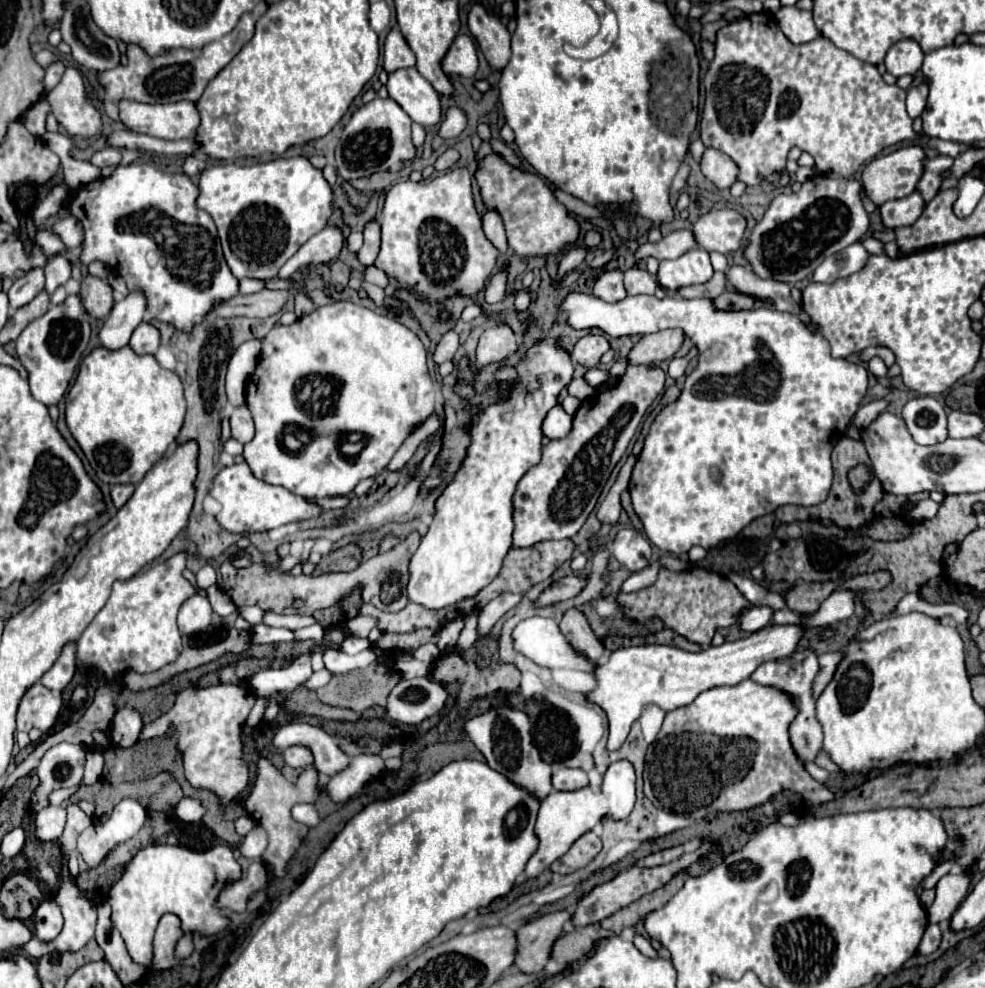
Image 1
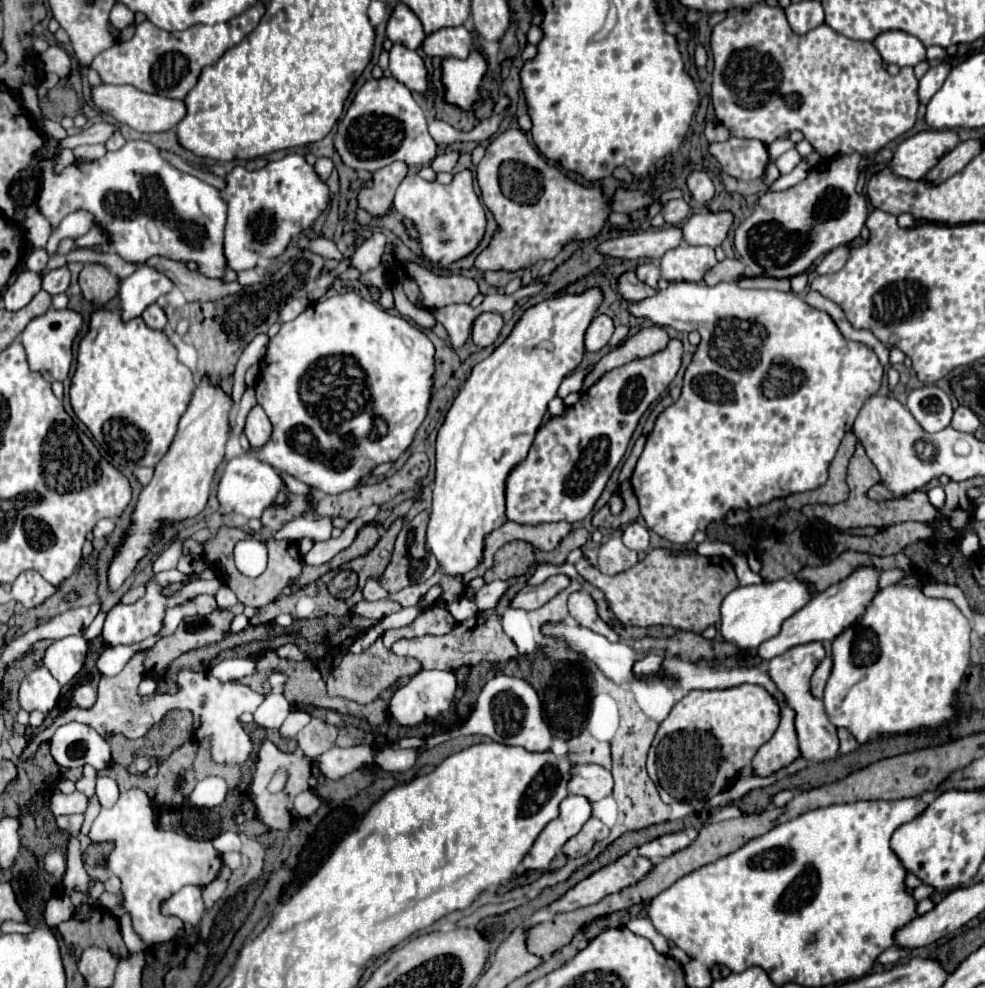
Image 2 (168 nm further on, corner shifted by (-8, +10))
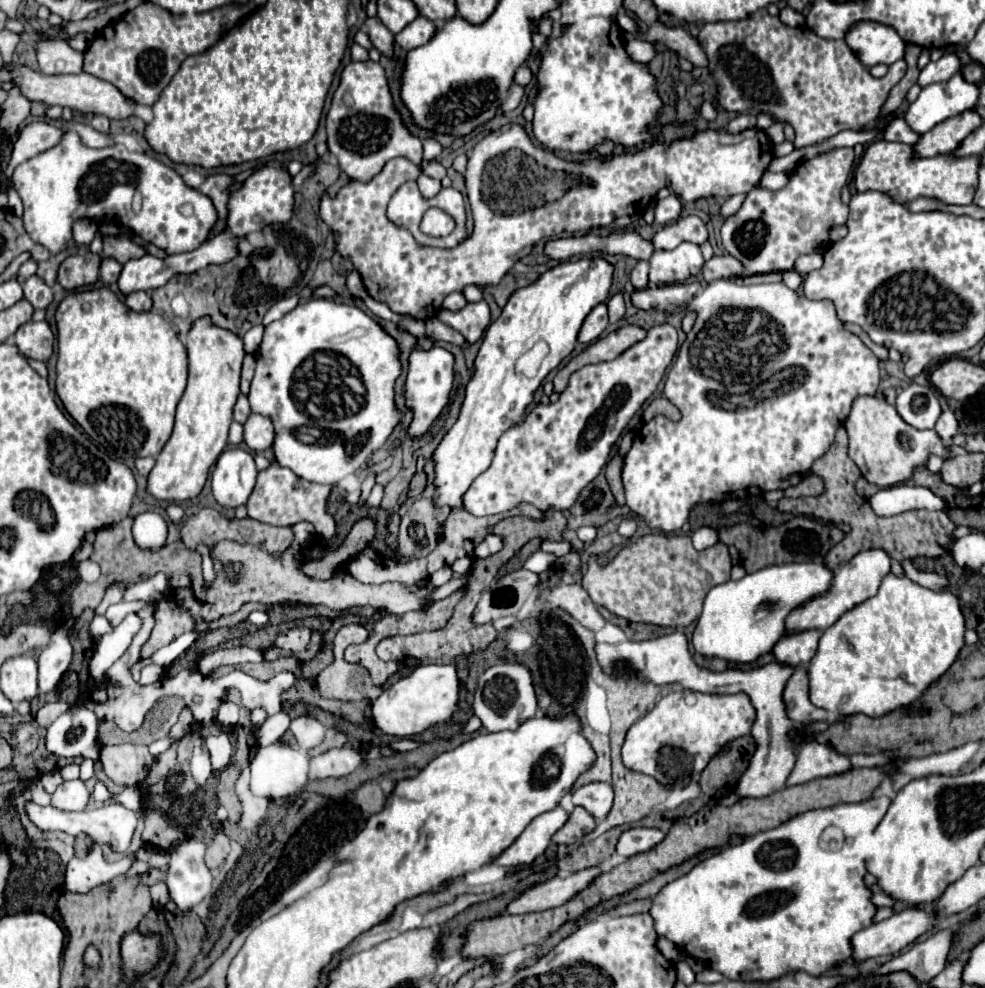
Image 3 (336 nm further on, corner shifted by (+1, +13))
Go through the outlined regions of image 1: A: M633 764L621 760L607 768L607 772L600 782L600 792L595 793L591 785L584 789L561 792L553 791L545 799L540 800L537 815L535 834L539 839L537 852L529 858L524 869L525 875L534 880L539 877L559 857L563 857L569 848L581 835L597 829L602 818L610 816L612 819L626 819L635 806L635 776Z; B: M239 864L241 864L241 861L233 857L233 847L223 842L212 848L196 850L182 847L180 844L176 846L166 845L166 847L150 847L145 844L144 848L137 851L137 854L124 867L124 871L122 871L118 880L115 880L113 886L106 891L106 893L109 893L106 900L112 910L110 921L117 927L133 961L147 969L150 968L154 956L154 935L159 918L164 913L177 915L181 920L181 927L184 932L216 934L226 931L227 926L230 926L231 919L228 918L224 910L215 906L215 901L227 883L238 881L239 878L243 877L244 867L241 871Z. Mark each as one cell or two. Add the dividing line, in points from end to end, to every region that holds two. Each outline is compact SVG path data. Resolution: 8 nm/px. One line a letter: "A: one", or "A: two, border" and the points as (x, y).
A: one
B: one

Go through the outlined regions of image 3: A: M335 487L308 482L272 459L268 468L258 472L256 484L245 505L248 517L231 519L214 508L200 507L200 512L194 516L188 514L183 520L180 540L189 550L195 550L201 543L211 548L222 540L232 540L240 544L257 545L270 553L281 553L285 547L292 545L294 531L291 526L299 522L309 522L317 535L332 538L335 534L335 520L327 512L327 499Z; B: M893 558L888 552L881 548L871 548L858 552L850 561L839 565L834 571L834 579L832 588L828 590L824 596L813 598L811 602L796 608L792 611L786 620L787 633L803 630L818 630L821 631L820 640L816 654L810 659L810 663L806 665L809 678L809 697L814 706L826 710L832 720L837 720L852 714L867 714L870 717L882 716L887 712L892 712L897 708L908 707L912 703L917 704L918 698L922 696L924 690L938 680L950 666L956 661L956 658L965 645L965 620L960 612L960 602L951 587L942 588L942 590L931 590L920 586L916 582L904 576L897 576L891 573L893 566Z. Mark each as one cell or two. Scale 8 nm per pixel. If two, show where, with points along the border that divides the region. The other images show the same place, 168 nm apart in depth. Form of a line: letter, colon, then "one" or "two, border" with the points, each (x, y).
A: two, border (248, 517), (272, 525), (290, 527)
B: two, border (890, 573), (881, 580), (874, 595), (848, 609), (821, 631)

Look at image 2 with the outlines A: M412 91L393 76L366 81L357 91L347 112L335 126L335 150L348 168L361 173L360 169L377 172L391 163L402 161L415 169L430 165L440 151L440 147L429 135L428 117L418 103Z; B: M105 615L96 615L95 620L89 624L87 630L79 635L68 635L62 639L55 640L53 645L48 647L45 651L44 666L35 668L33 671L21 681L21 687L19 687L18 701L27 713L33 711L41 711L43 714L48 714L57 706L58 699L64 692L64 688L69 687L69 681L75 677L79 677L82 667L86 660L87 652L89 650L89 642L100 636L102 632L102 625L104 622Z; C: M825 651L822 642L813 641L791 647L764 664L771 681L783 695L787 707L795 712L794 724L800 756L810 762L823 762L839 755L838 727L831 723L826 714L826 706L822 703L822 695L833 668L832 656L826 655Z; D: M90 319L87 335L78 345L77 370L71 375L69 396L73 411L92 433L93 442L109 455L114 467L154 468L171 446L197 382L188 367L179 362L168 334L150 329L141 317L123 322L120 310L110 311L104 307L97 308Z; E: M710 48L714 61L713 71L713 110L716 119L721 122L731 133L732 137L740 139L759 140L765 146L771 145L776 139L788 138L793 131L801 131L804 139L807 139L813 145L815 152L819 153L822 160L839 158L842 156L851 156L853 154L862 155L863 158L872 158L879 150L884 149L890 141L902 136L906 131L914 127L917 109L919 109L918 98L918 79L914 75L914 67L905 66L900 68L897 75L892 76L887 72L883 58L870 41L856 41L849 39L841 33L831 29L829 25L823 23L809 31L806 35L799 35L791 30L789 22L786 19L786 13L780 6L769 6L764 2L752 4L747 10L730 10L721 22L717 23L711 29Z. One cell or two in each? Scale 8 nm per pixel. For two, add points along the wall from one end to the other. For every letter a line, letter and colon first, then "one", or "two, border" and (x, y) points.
A: one
B: two, border (44, 665), (50, 674), (64, 687)
C: two, border (826, 656), (818, 663), (809, 680), (809, 689), (821, 698)
D: one
E: one

